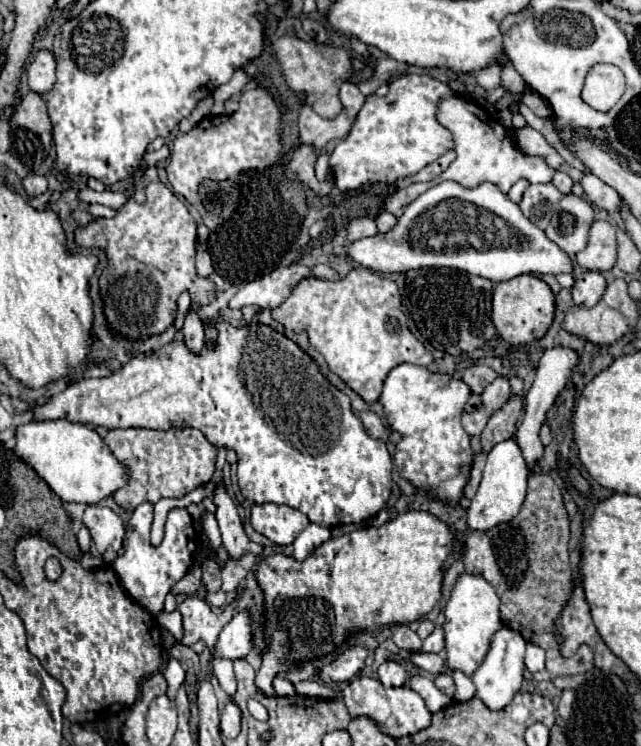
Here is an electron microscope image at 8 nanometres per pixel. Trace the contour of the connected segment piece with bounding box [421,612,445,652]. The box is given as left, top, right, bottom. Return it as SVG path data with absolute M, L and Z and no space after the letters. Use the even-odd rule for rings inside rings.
M443 612L437 616L437 620L435 620L435 624L437 624L437 628L423 640L423 652L441 652L443 650L443 646L445 646L445 640L443 640Z

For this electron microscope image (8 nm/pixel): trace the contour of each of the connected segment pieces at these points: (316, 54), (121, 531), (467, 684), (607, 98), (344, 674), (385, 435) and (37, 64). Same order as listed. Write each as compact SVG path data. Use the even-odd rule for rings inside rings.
M285 34L273 42L277 50L277 58L283 68L285 82L291 90L307 94L307 102L311 108L323 118L335 118L341 112L339 102L339 86L352 76L352 55L343 47L335 47L322 43L303 42L295 34Z
M87 506L83 524L89 528L101 558L105 562L113 562L125 536L125 526L121 518L107 506Z
M451 672L451 676L455 676L455 684L457 684L457 700L465 702L471 700L475 696L475 684L471 682L469 676L465 676L463 672Z
M595 64L583 84L581 98L591 108L607 112L615 106L625 90L625 76L613 64Z
M351 646L337 660L323 666L319 670L319 676L327 684L349 682L349 680L355 678L355 674L359 674L359 670L365 664L365 658L367 658L367 648L365 646Z
M371 410L361 412L359 418L365 426L365 432L371 438L377 438L377 440L383 440L383 442L397 442L399 440L399 434L397 432L387 432L387 426L381 422L381 418L375 412L371 412Z
M39 50L33 62L27 66L29 90L45 94L55 86L55 58L47 50Z

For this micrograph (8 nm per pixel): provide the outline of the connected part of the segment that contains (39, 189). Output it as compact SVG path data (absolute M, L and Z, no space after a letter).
M31 174L31 176L23 178L23 188L25 188L25 192L27 192L29 198L41 196L43 192L47 192L47 180L45 180L45 176Z

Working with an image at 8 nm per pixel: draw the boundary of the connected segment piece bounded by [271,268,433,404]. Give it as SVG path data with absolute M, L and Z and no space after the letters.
M353 268L339 282L315 276L303 278L291 296L271 316L295 334L307 332L309 344L319 350L329 366L349 388L353 388L367 404L381 396L385 376L399 364L411 362L427 366L433 356L409 332L408 316L402 311L397 284L367 268Z

